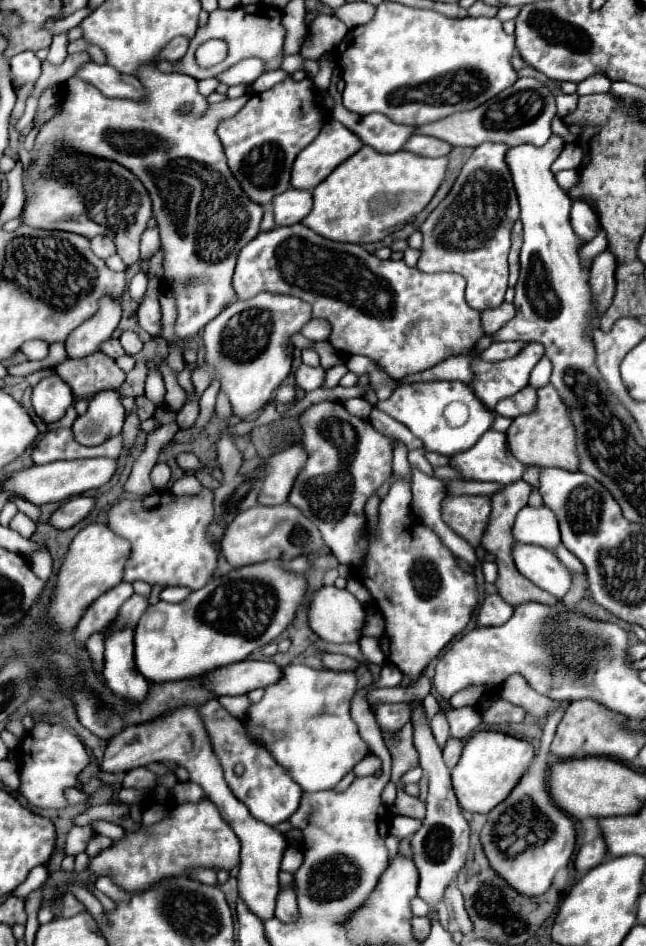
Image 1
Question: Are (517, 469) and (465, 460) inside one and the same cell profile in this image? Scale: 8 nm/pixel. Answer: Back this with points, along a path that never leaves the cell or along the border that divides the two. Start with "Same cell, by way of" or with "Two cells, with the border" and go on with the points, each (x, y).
Same cell, by way of (508, 474), (493, 469), (483, 462)

